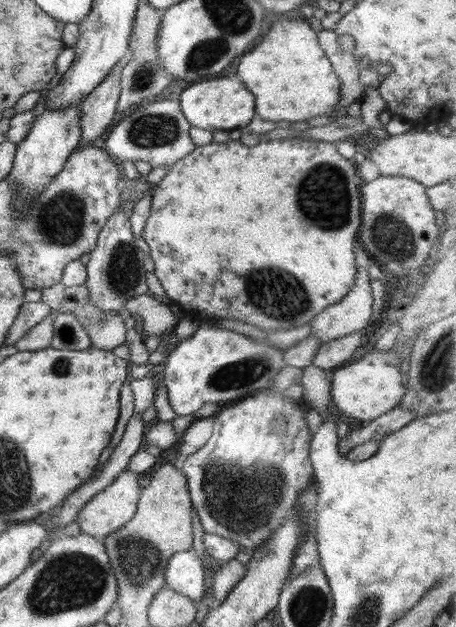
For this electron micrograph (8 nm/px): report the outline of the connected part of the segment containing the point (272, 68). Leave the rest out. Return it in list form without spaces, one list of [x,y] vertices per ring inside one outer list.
[[[284,20],[276,22],[272,30],[262,38],[262,42],[248,54],[240,58],[238,64],[238,76],[243,85],[254,94],[256,98],[256,112],[264,120],[286,120],[286,122],[302,122],[314,116],[324,116],[330,112],[333,116],[340,102],[340,79],[333,71],[333,66],[329,58],[322,52],[318,40],[316,40],[316,31],[307,22],[298,22],[298,20]]]

